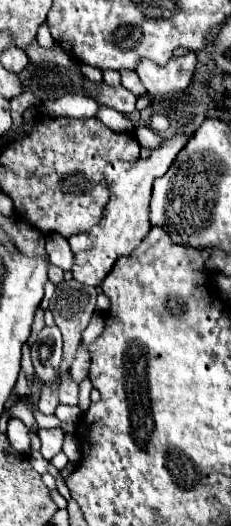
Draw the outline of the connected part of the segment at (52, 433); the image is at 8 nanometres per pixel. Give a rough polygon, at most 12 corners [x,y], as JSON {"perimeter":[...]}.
{"perimeter":[[60,428],[39,429],[40,452],[50,461],[61,451]]}

